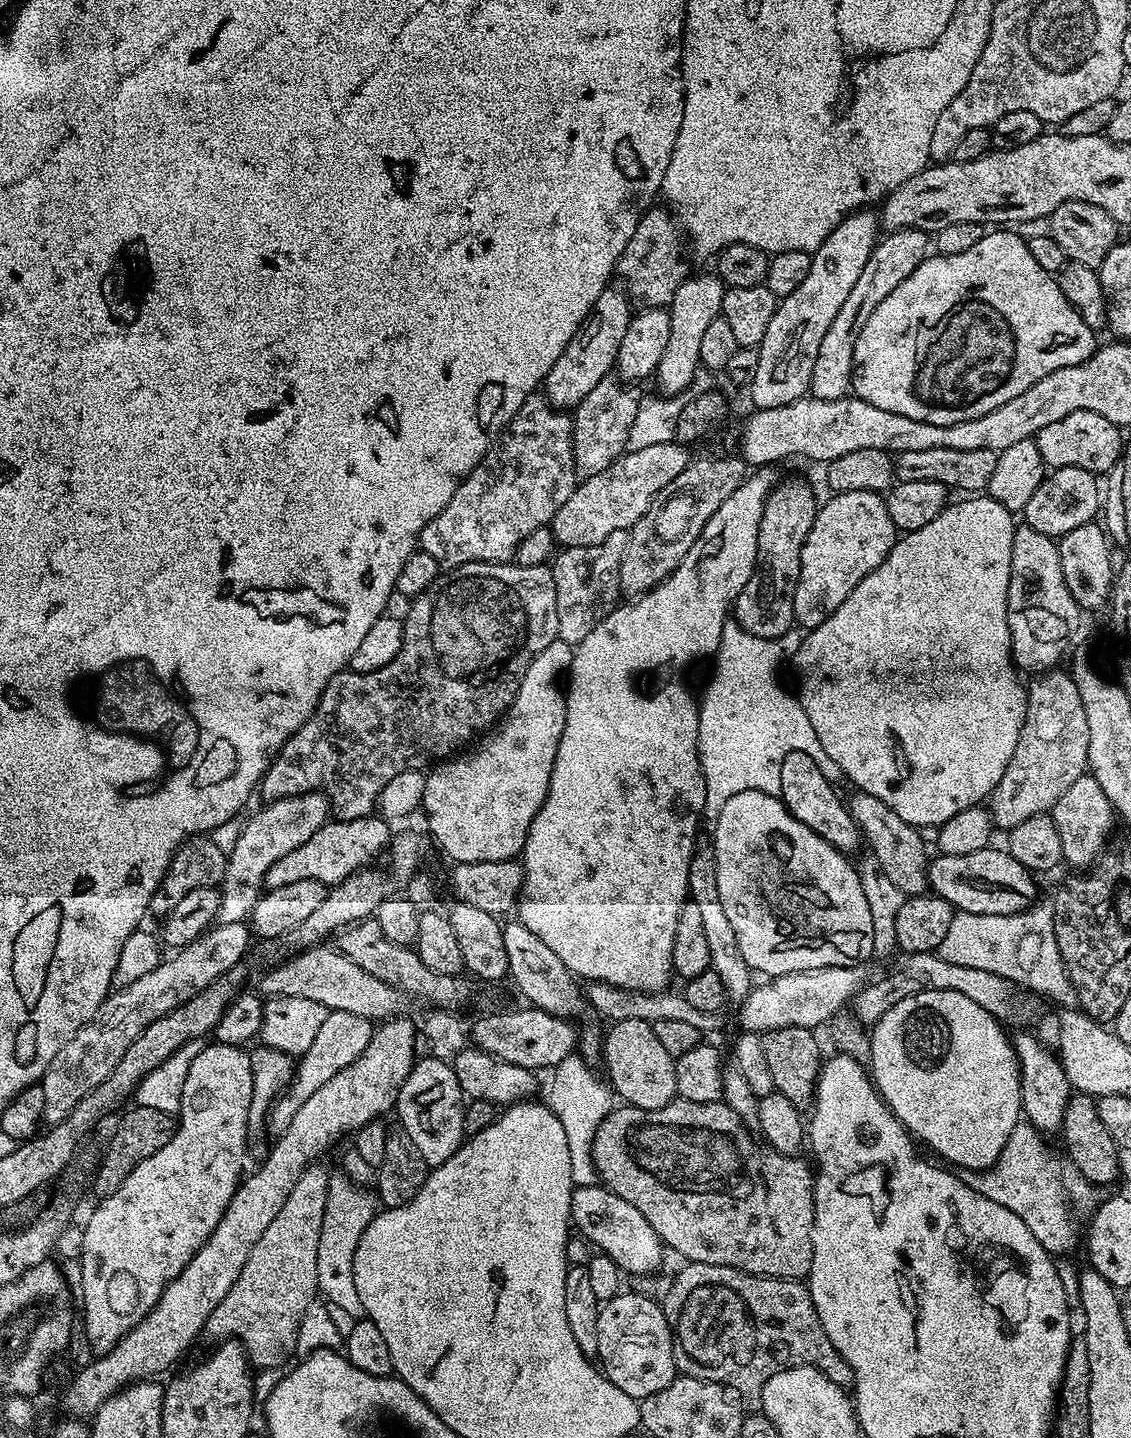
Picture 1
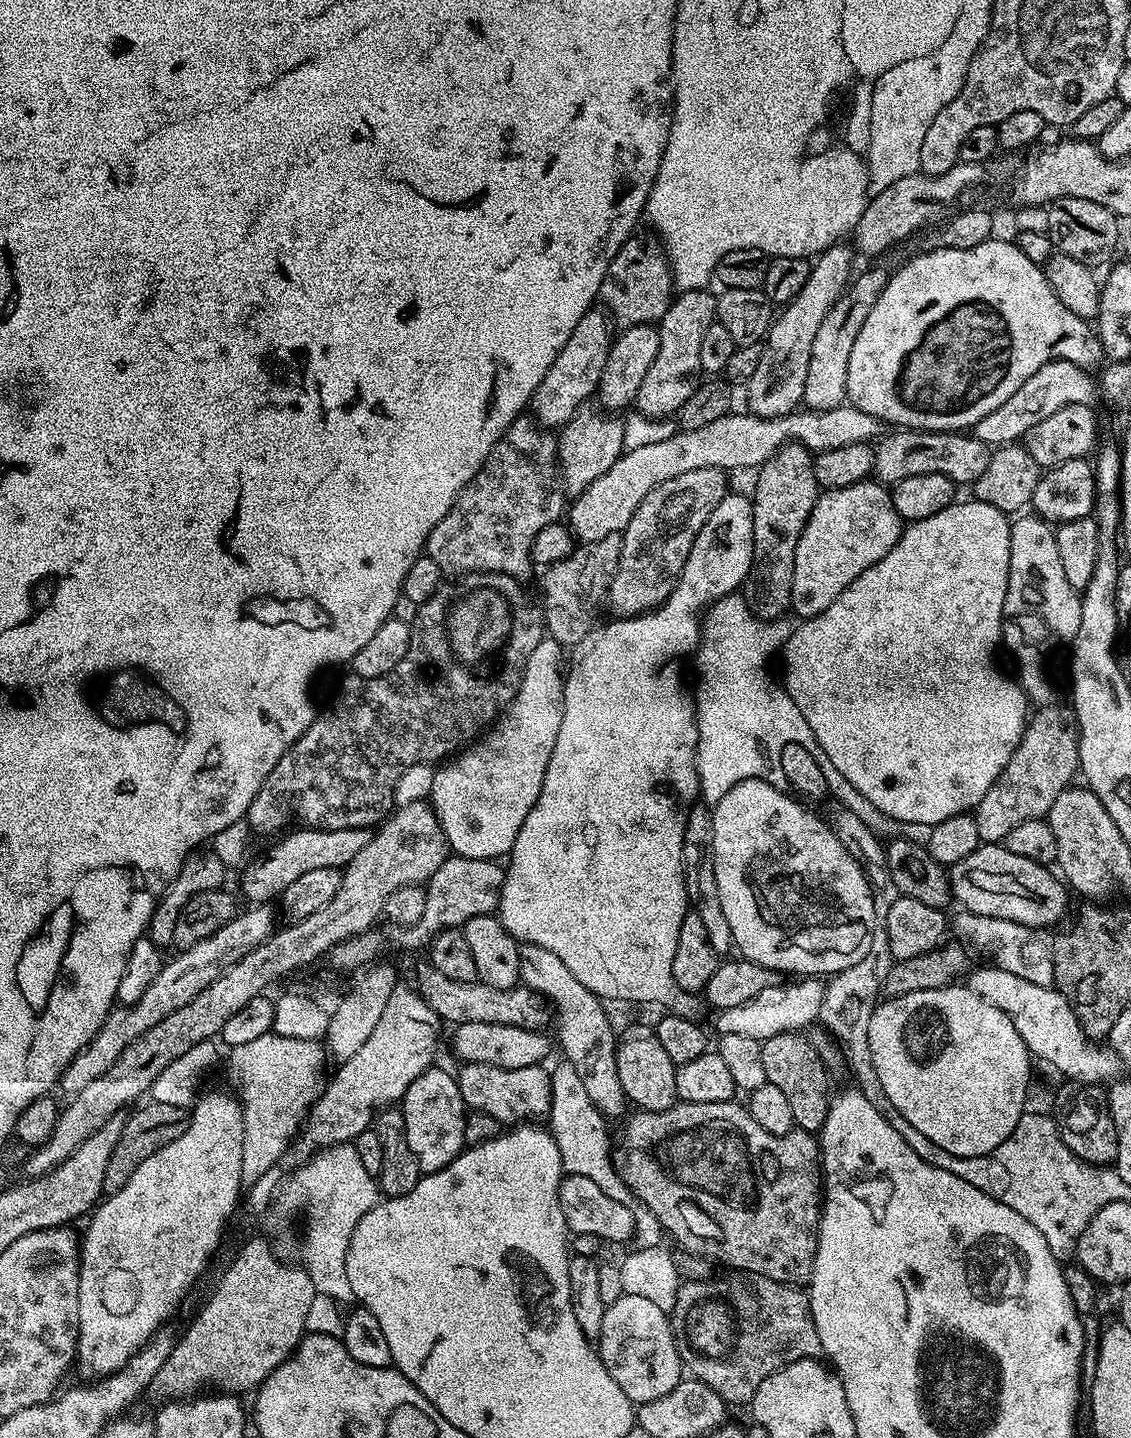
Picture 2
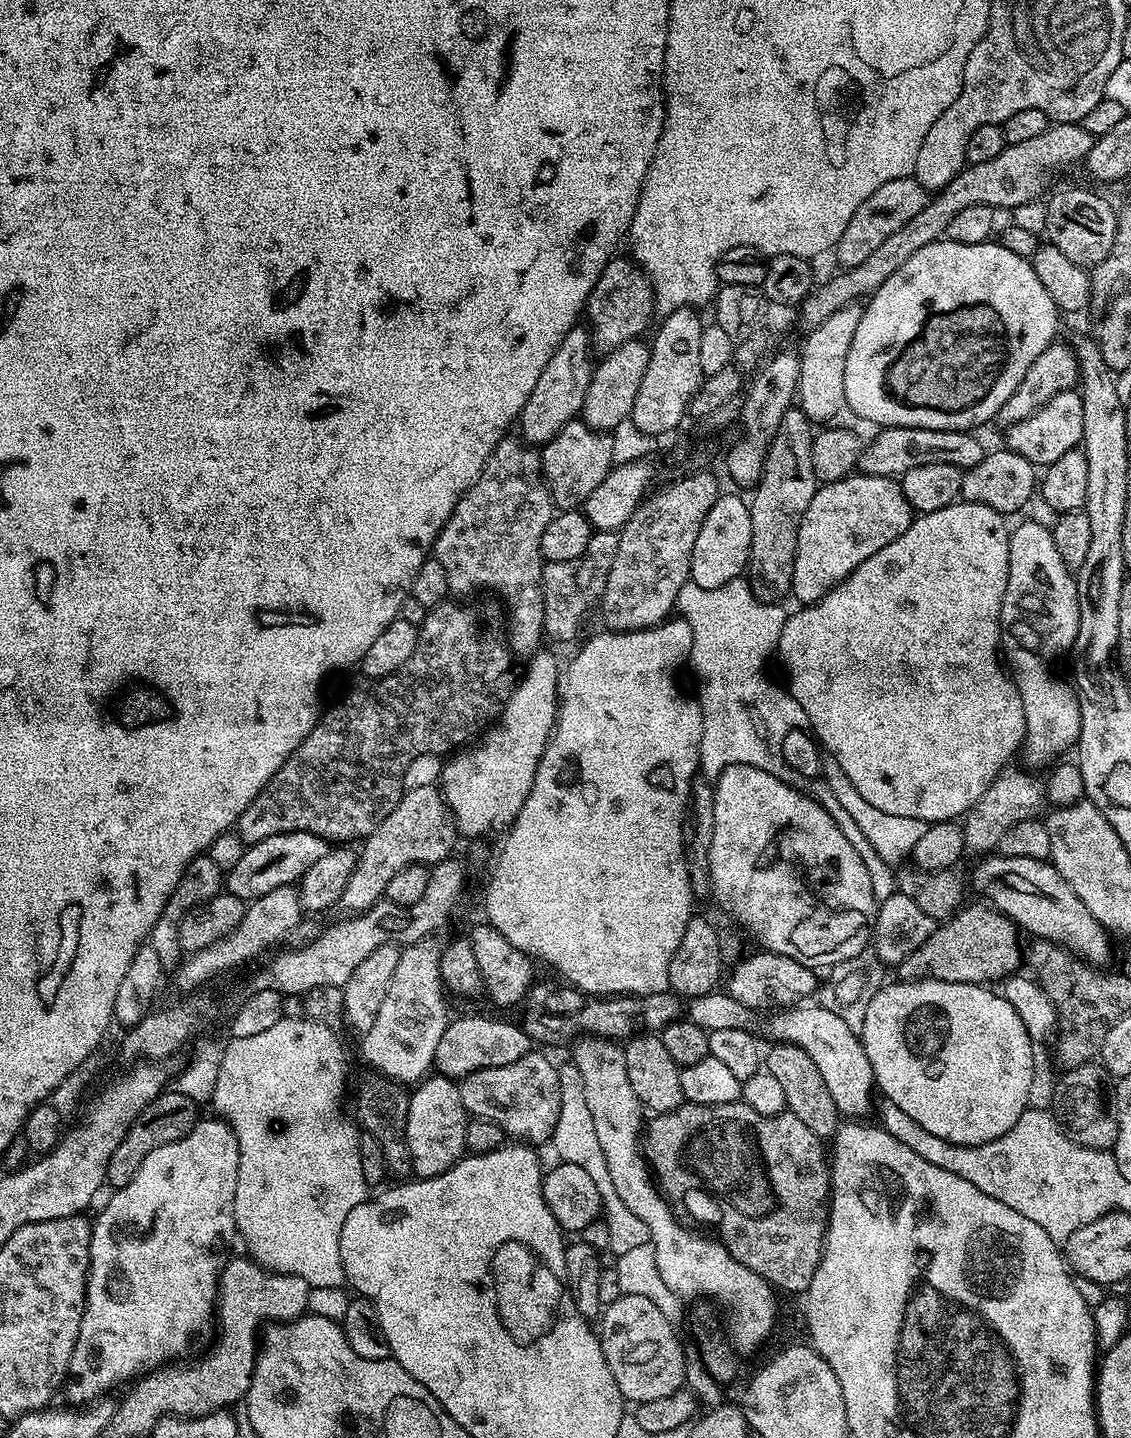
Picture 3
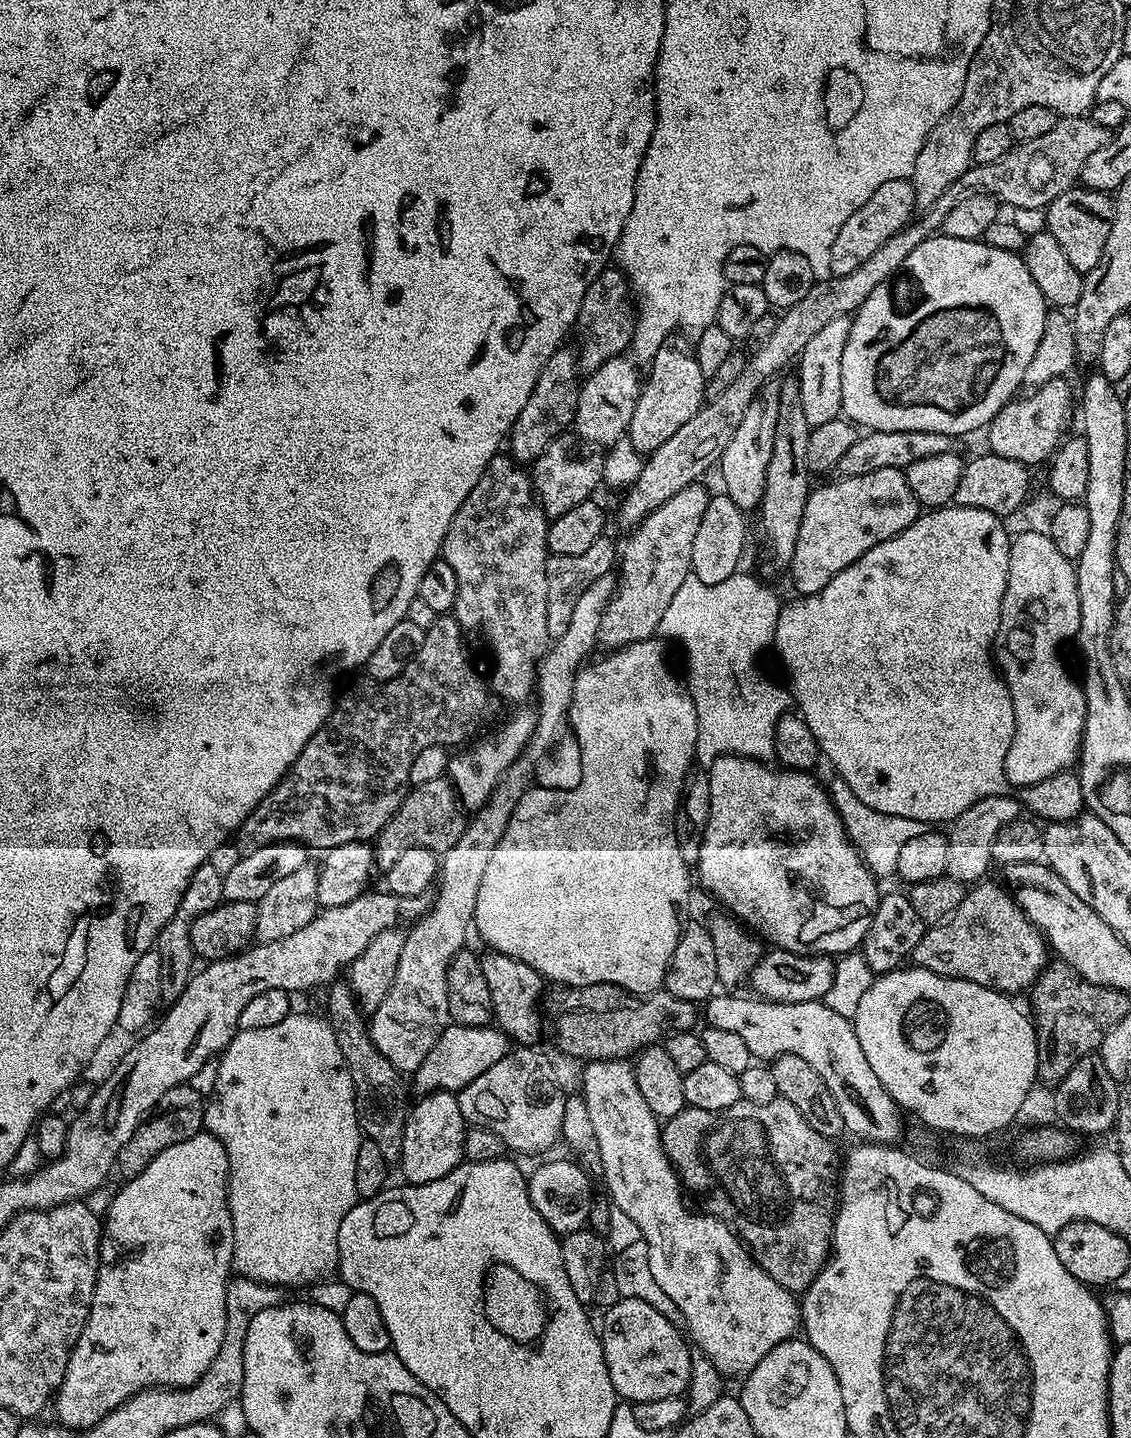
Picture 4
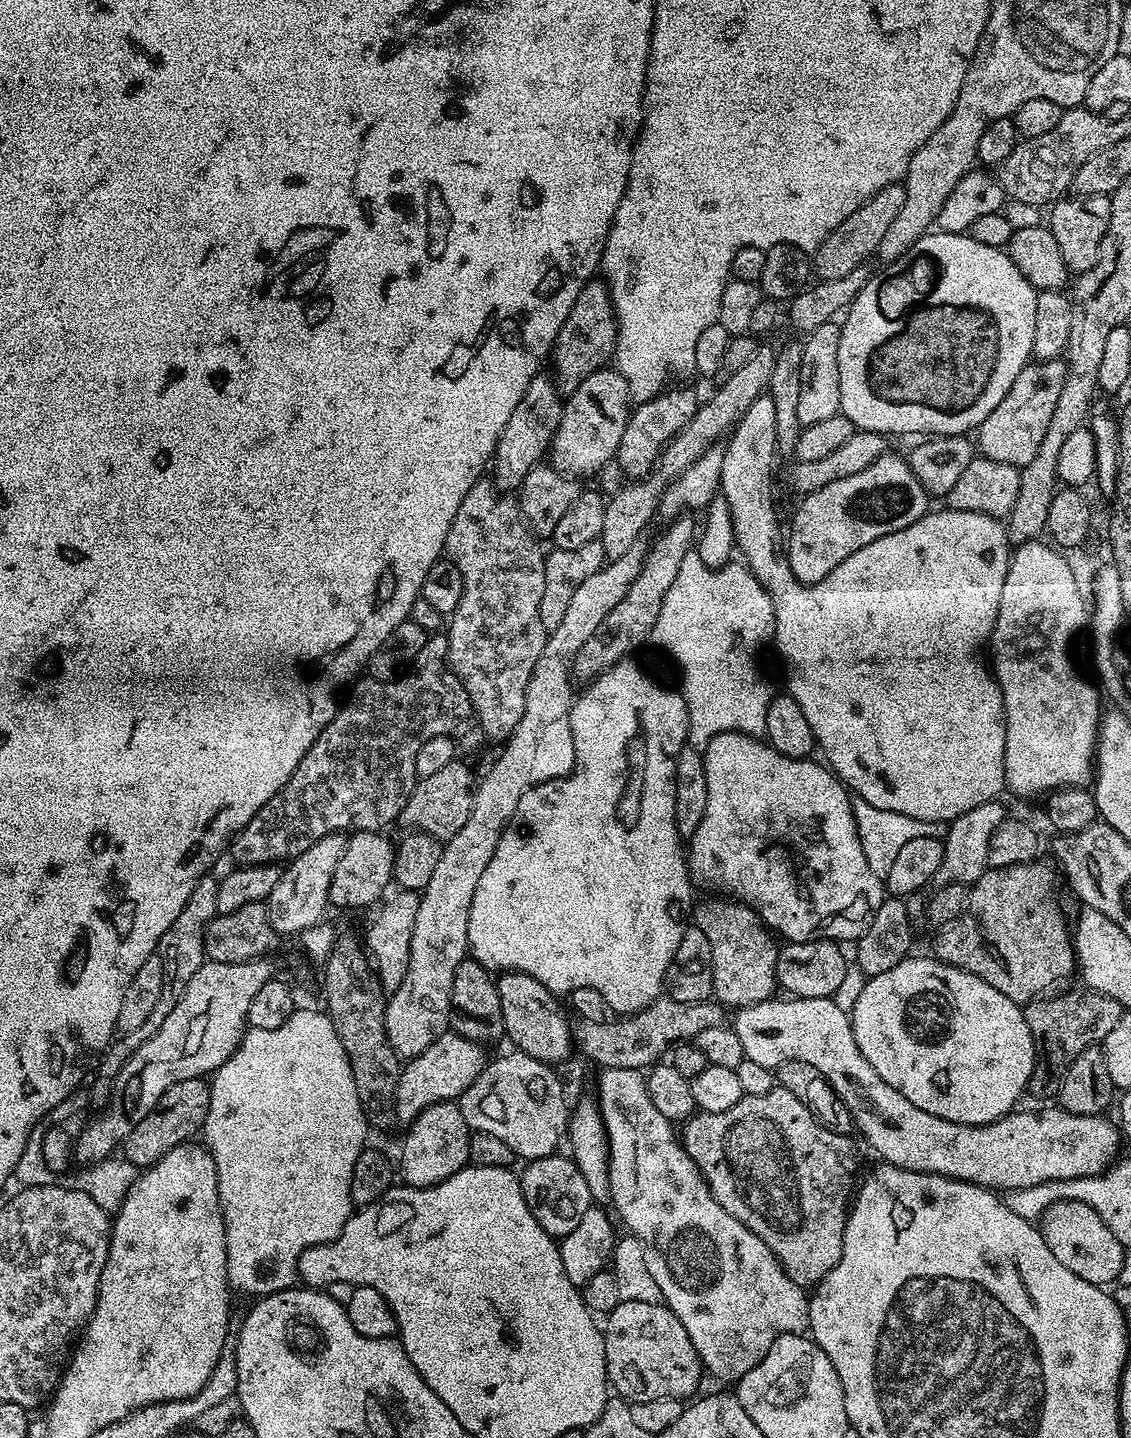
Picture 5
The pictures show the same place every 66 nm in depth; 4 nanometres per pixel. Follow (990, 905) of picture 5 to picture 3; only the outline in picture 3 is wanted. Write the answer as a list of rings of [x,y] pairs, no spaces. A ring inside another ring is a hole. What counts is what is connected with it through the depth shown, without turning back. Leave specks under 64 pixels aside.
[[[980,902],[975,903],[969,908],[968,905],[961,907],[955,916],[943,921],[932,931],[930,938],[926,938],[926,942],[922,942],[918,950],[914,950],[914,954],[910,954],[903,960],[898,966],[900,980],[941,980],[988,986],[993,983],[991,980],[1003,981],[1019,969],[1016,967],[1020,964],[1020,940],[1016,937],[1018,935],[1016,925],[995,908]]]

